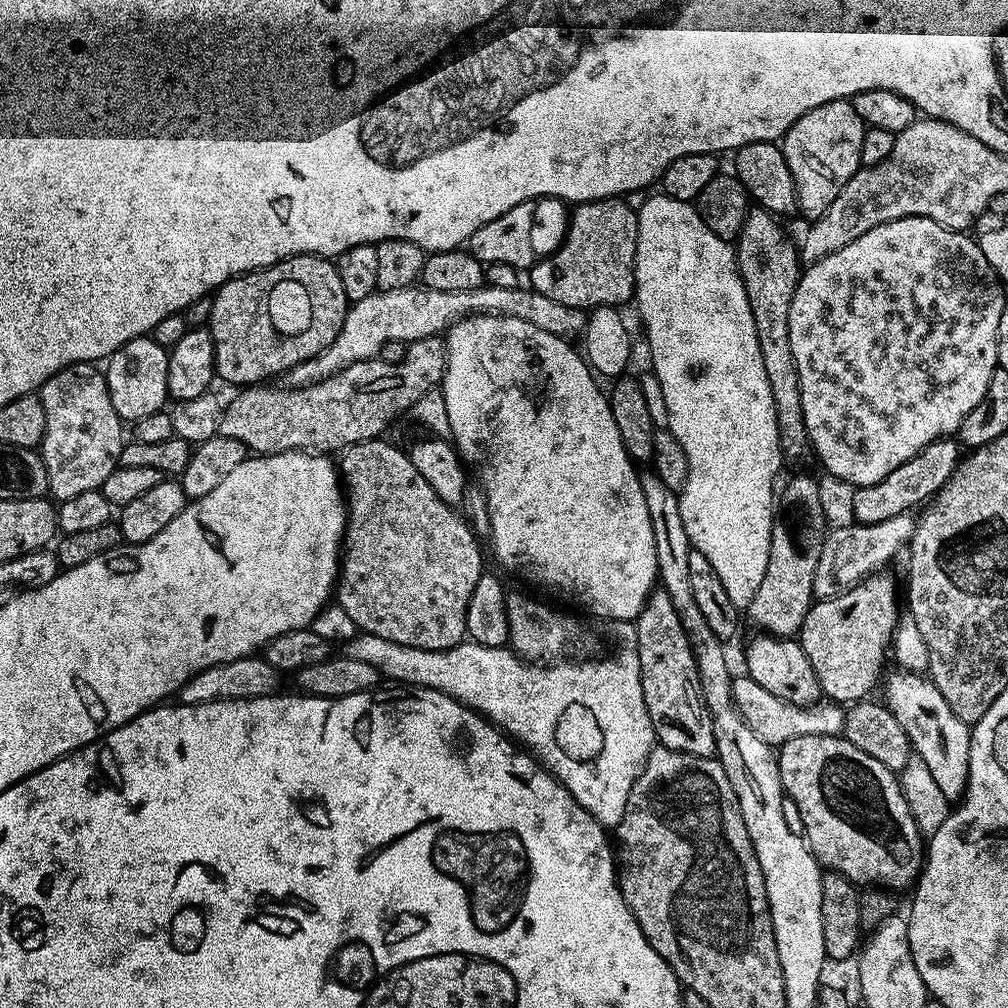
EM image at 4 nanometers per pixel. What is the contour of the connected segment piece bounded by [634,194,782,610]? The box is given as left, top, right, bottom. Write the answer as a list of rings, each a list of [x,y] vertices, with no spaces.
[[[663,194],[649,195],[646,206],[638,210],[638,242],[636,243],[636,261],[634,262],[634,278],[636,290],[634,305],[644,319],[644,328],[648,331],[648,348],[652,351],[651,371],[661,383],[663,397],[668,411],[667,431],[682,442],[682,450],[686,450],[686,462],[690,462],[690,474],[686,478],[686,486],[678,494],[682,510],[682,526],[686,526],[688,541],[693,549],[706,554],[710,566],[714,566],[718,578],[722,578],[722,586],[726,586],[726,594],[730,594],[730,602],[738,609],[747,609],[754,594],[758,594],[758,586],[762,586],[762,578],[766,574],[766,566],[770,558],[770,538],[774,519],[774,488],[772,479],[780,468],[782,453],[780,435],[778,434],[778,414],[774,406],[774,394],[770,390],[770,381],[766,378],[766,366],[762,366],[762,350],[758,350],[758,334],[754,330],[754,314],[750,310],[750,302],[746,298],[746,286],[740,277],[736,265],[736,250],[729,241],[718,238],[706,222],[698,214],[695,203],[678,198],[670,198]]]

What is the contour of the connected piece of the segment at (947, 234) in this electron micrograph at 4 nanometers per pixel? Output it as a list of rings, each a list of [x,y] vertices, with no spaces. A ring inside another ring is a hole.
[[[898,218],[882,222],[882,226],[874,226],[874,230],[866,230],[866,234],[842,246],[842,250],[826,254],[826,258],[807,265],[800,273],[800,281],[790,302],[790,350],[794,350],[794,362],[798,362],[802,414],[815,459],[820,459],[821,466],[830,475],[845,480],[851,486],[874,486],[874,482],[882,482],[886,474],[898,470],[902,462],[910,462],[910,458],[914,458],[914,454],[918,454],[918,450],[930,442],[959,433],[962,418],[966,418],[966,414],[970,414],[970,410],[982,402],[982,394],[986,394],[990,374],[994,374],[998,367],[996,339],[998,322],[1002,322],[1002,310],[1006,307],[1006,288],[994,274],[990,262],[986,262],[979,243],[968,235],[967,231],[950,230],[934,222],[934,218]]]

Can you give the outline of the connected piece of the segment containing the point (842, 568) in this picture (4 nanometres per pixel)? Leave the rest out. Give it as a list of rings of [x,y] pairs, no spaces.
[[[904,513],[883,522],[849,522],[846,526],[833,531],[831,529],[824,537],[821,557],[818,558],[818,567],[814,572],[813,597],[827,599],[829,596],[837,596],[859,584],[868,575],[885,569],[888,566],[886,564],[911,543],[915,521],[911,513]]]

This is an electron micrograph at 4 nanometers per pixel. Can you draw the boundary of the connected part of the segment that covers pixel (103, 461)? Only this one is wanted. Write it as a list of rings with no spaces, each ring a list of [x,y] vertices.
[[[92,362],[71,364],[58,370],[58,374],[51,376],[38,389],[42,410],[46,410],[46,434],[42,438],[38,451],[46,466],[48,491],[51,499],[56,502],[74,498],[78,494],[83,494],[85,490],[99,489],[102,482],[106,482],[106,478],[110,478],[112,471],[118,467],[126,443],[125,425],[114,410],[114,402],[110,402],[108,377],[101,369],[99,372],[96,368],[99,367]]]

